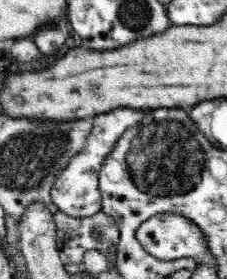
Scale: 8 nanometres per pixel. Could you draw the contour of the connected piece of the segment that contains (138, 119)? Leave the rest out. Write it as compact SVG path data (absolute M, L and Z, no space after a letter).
M128 107L117 108L106 114L99 114L93 118L93 131L87 139L85 151L81 151L77 157L71 159L69 167L65 168L55 181L51 191L53 203L65 215L74 218L91 217L102 209L102 198L99 190L99 172L103 161L116 147L117 141L124 135L124 132L131 127L142 124L143 111Z

